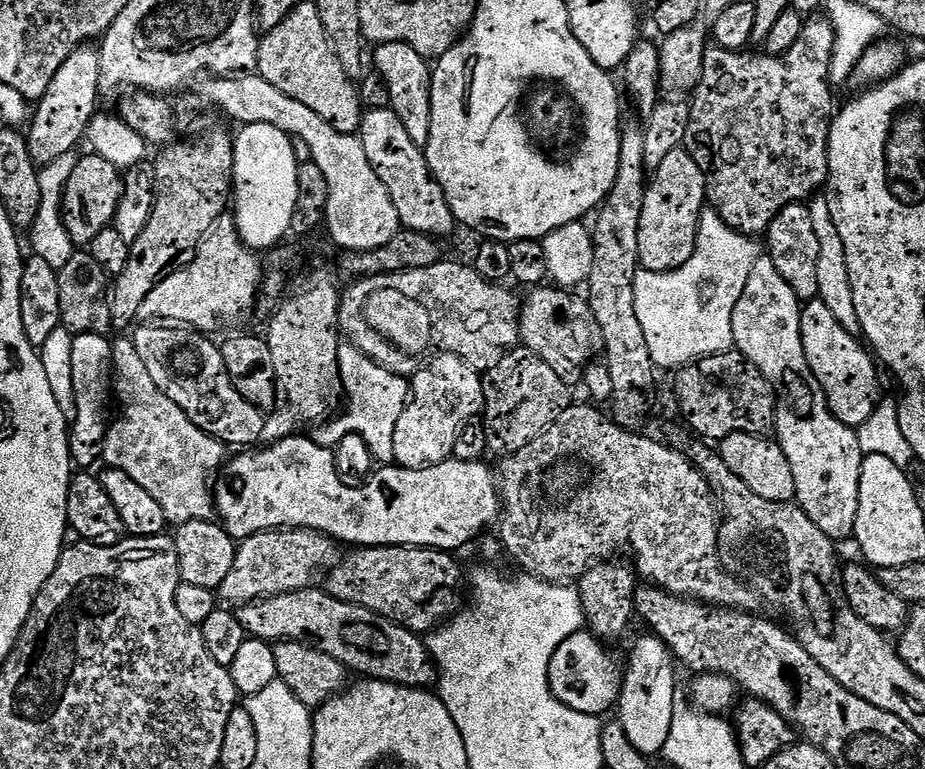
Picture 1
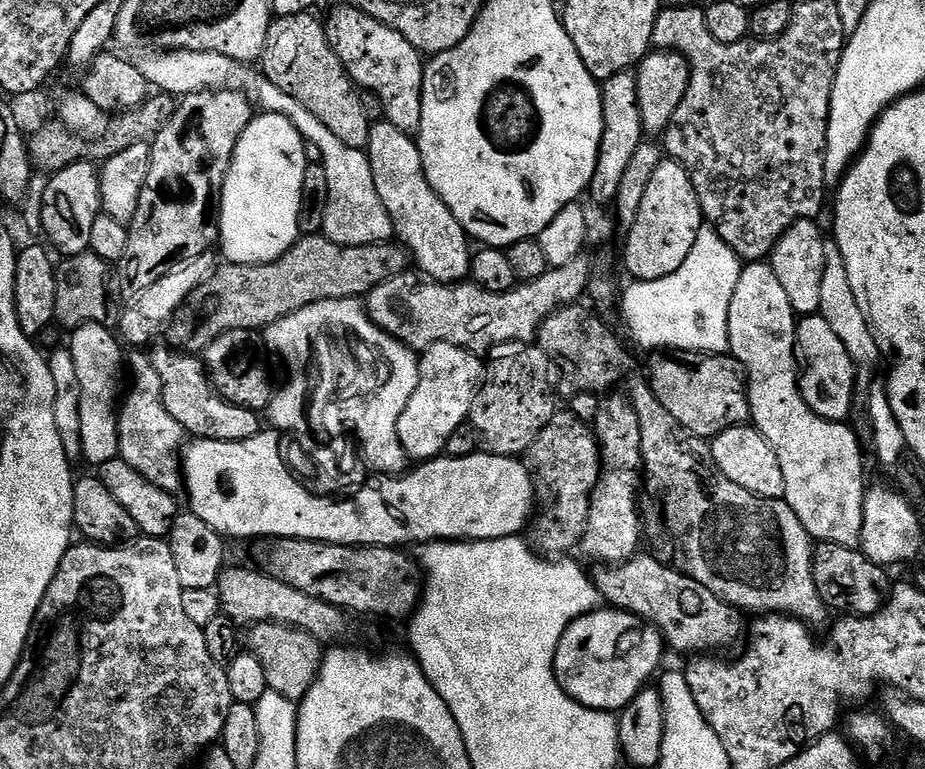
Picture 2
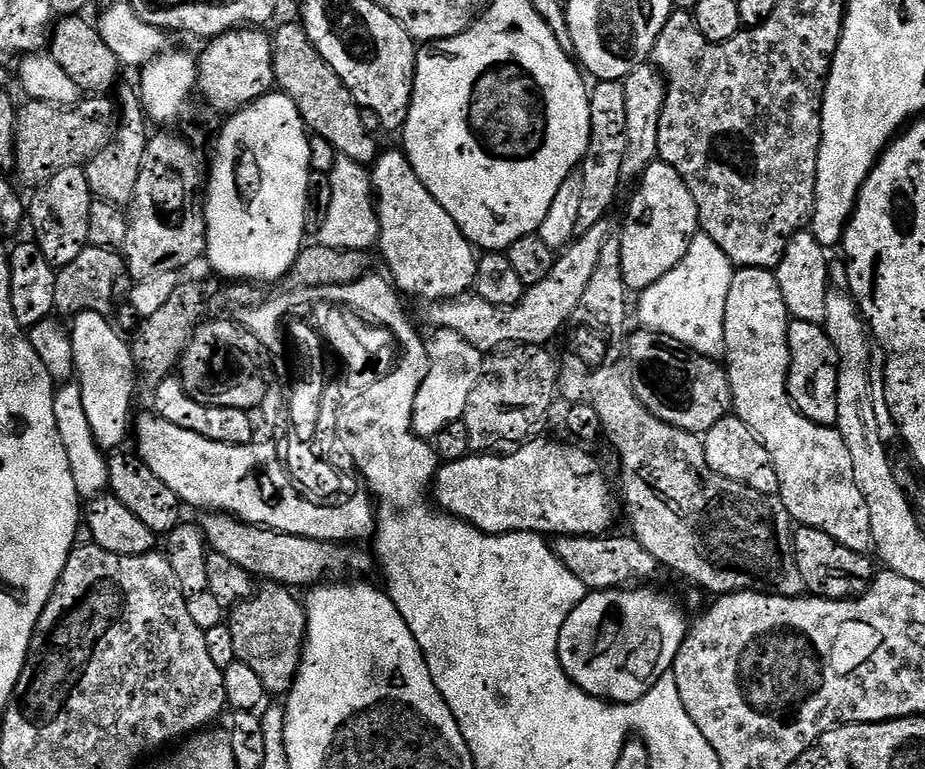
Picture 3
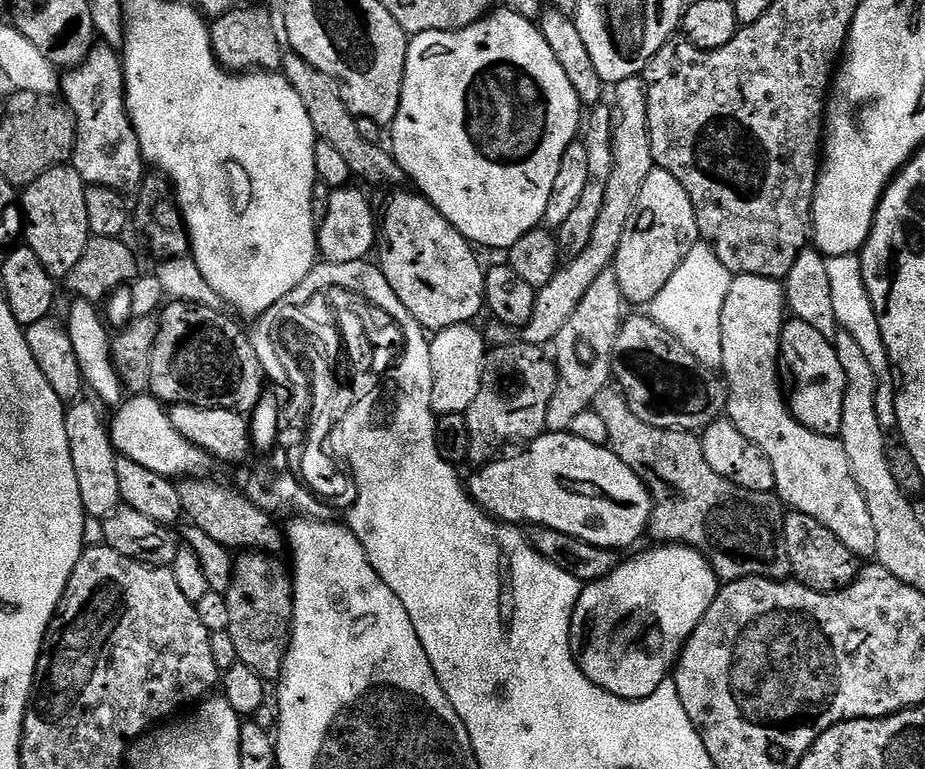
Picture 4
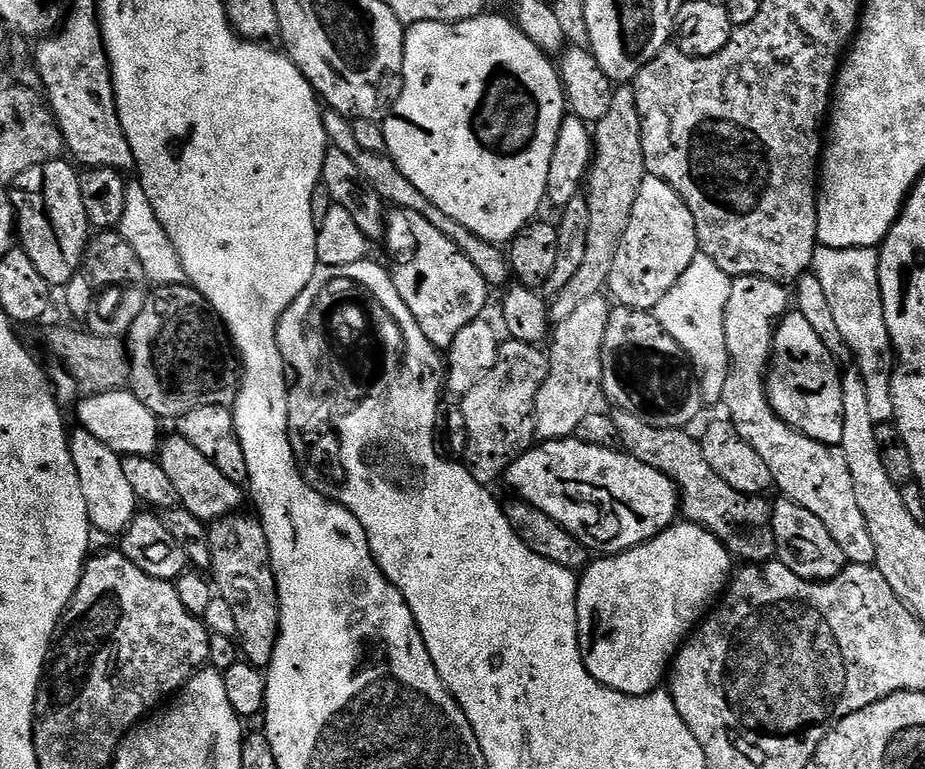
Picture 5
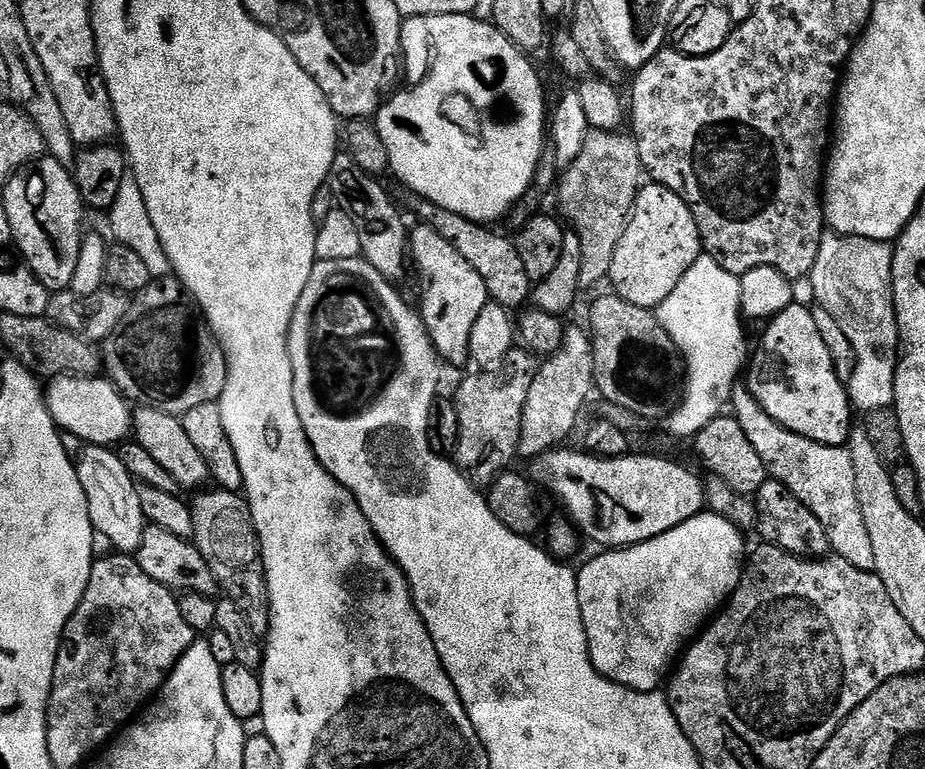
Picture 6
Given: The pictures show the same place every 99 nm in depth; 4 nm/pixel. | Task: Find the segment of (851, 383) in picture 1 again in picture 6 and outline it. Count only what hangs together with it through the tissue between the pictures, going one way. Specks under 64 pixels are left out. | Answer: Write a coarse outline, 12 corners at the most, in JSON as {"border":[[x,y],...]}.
{"border":[[811,307],[767,321],[746,387],[786,430],[838,448],[854,409]]}

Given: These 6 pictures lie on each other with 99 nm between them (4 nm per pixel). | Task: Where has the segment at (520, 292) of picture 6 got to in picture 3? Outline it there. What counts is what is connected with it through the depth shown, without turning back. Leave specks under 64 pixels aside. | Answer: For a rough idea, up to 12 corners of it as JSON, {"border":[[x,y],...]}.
{"border":[[303,23],[272,36],[276,88],[343,159],[376,163],[377,137]]}

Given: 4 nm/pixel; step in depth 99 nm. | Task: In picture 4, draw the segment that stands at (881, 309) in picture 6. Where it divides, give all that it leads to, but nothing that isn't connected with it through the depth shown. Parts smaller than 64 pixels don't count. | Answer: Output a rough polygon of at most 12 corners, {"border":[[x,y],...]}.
{"border":[[859,255],[826,259],[839,327],[876,375],[881,428],[896,428],[897,377]]}

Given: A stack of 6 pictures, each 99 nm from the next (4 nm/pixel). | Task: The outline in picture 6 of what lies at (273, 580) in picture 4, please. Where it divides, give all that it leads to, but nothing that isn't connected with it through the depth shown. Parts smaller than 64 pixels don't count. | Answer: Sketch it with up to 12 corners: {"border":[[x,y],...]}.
{"border":[[243,495],[191,497],[217,585],[268,634],[268,583]]}

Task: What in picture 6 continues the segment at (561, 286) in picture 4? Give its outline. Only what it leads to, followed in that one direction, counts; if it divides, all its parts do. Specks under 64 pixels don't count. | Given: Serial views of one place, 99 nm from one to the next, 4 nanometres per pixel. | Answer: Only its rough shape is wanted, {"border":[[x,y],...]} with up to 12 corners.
{"border":[[589,131],[558,180],[580,286],[608,280],[642,187],[636,137]]}

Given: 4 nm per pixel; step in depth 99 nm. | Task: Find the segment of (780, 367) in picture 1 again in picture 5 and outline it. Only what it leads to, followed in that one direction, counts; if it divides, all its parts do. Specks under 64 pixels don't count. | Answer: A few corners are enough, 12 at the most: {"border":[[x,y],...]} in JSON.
{"border":[[738,276],[726,302],[727,419],[773,485],[850,564],[876,563],[844,451],[770,406],[790,292]]}

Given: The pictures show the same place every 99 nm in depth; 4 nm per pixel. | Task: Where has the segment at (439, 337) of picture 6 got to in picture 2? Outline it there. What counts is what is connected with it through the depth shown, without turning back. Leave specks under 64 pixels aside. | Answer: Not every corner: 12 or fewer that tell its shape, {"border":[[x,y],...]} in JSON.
{"border":[[373,123],[366,151],[395,239],[437,284],[467,281],[470,237],[419,143]]}

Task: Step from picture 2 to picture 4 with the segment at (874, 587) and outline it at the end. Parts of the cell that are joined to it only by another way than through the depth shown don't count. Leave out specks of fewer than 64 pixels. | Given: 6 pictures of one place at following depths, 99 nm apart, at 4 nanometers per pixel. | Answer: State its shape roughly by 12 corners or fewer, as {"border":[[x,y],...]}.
{"border":[[784,517],[792,576],[841,592],[862,567],[822,522]]}

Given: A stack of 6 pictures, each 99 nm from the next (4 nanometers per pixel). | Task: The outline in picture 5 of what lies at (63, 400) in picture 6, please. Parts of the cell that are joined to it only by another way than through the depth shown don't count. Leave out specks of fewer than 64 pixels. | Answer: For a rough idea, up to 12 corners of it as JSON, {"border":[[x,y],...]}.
{"border":[[130,390],[83,397],[79,427],[125,456],[160,447],[158,417]]}

